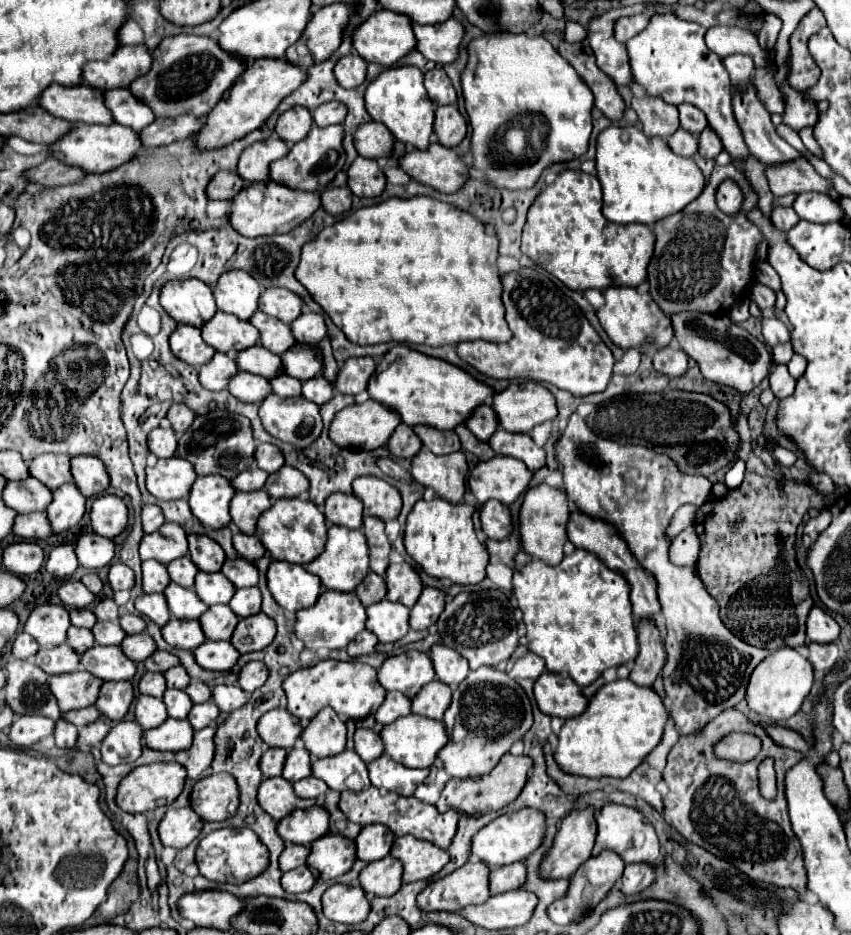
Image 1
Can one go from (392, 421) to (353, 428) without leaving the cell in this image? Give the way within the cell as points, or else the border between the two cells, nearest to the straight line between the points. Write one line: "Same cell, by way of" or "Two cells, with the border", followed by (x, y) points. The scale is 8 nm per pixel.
Same cell, by way of (367, 427)

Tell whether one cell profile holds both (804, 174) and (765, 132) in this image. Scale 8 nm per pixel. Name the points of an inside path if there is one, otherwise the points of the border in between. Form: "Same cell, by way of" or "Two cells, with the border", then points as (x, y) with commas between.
Two cells, with the border (766, 165), (776, 165), (783, 161), (795, 160), (795, 157), (801, 156)

